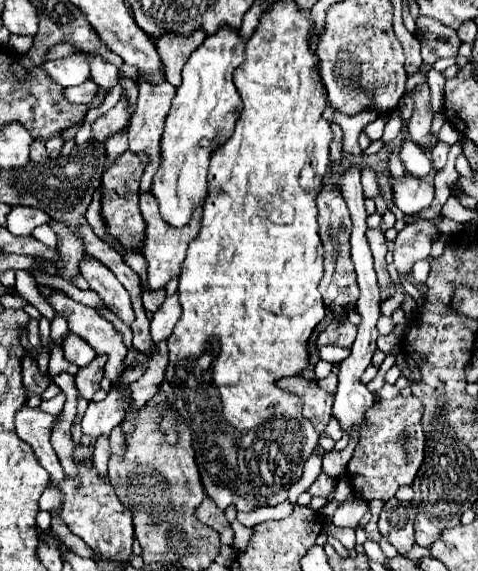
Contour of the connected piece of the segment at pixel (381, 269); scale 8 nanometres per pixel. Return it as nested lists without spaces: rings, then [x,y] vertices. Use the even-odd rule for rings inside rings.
[[[381,227],[377,229],[367,229],[367,239],[369,239],[369,247],[375,259],[375,271],[377,271],[377,279],[381,287],[389,287],[391,279],[389,279],[389,271],[387,271],[387,263],[385,263],[385,255],[387,255],[387,241],[385,241],[385,231]]]

